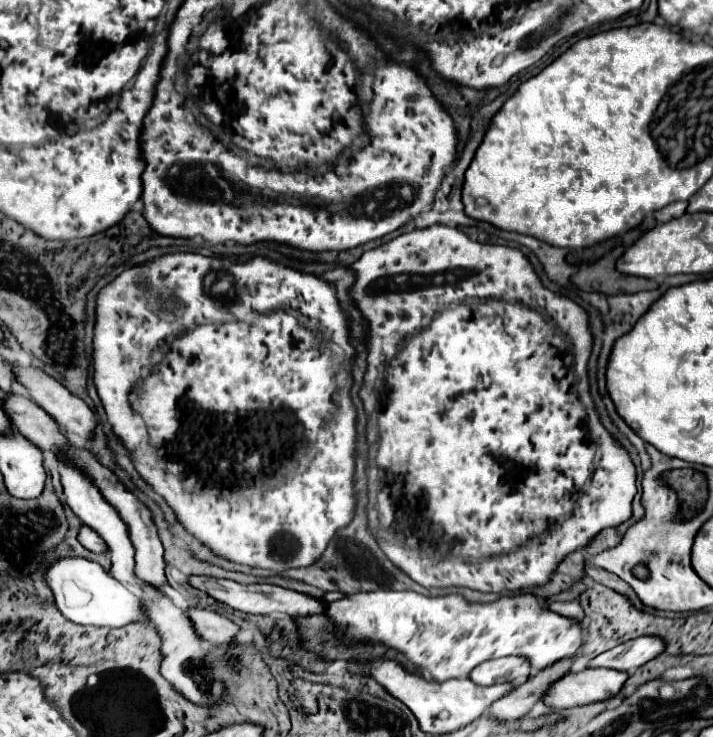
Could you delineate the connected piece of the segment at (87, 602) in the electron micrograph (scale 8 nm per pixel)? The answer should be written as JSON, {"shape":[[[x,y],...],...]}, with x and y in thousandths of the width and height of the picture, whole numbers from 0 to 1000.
{"shape":[[[79,757],[67,765],[62,776],[62,787],[70,795],[79,822],[90,839],[107,847],[126,849],[154,849],[168,852],[191,841],[202,841],[199,817],[191,806],[185,806],[174,792],[154,784],[146,771],[121,757]]]}

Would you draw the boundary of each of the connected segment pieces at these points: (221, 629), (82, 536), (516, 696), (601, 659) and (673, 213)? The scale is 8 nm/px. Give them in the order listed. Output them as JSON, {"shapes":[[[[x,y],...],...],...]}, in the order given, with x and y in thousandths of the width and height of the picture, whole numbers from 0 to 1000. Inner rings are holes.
{"shapes":[[[[269,822],[261,828],[261,833],[264,833],[275,860],[297,877],[323,874],[334,860],[334,849],[328,844],[323,844],[317,836],[311,836],[309,830]]],[[[115,711],[112,719],[109,719],[109,735],[118,744],[123,744],[126,749],[149,749],[146,733],[140,733],[140,727],[132,719],[126,719],[121,711]]],[[[805,890],[794,896],[783,896],[780,901],[743,915],[738,925],[727,928],[721,936],[715,936],[710,944],[704,944],[690,955],[687,972],[696,972],[701,977],[704,974],[727,977],[729,972],[738,972],[749,961],[749,955],[763,947],[769,931],[799,912],[802,898],[805,898]]],[[[900,863],[839,887],[825,898],[825,906],[861,906],[872,912],[889,912],[892,906],[898,906],[900,901],[906,901],[928,885],[931,874],[926,874],[920,863]]],[[[945,274],[945,277],[937,277],[937,280],[931,280],[928,285],[917,288],[917,296],[920,296],[923,301],[937,301],[937,299],[942,299],[942,296],[957,293],[957,290],[962,288],[962,282],[965,282],[965,274]]]]}

